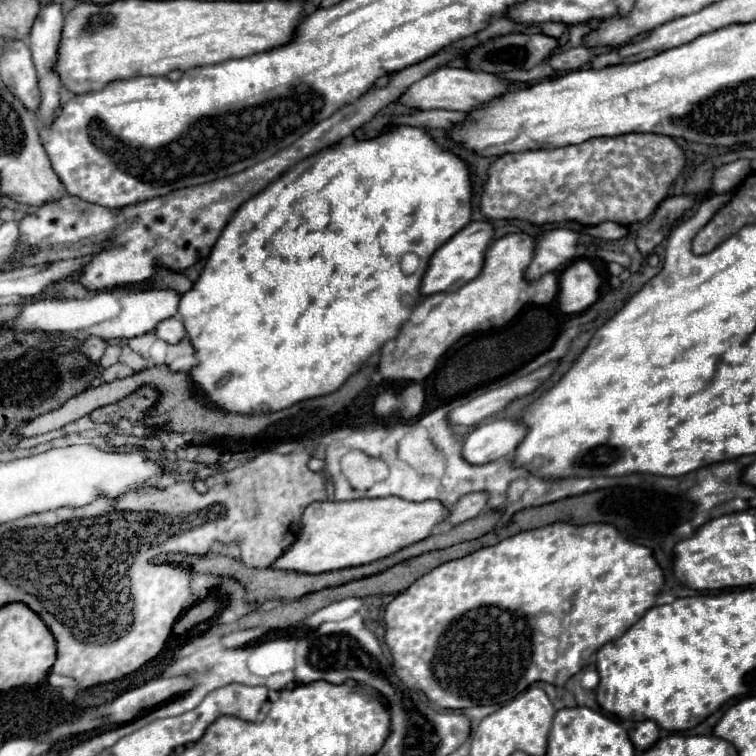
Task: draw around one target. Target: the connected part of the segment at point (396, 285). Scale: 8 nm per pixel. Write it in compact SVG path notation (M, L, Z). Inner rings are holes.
M386 125L372 139L358 139L354 135L348 135L344 139L340 139L338 143L334 143L310 157L304 157L292 169L288 169L284 175L280 175L276 181L272 181L264 191L260 191L258 195L244 201L244 205L240 205L240 209L234 213L230 223L224 227L220 239L216 241L212 253L200 273L200 279L194 283L194 287L188 293L184 293L180 297L178 311L182 315L188 339L192 341L192 345L198 351L198 365L194 365L190 369L192 381L196 381L196 385L200 385L200 389L204 389L204 393L208 393L208 397L212 397L212 405L220 405L220 409L228 409L230 413L280 411L280 409L292 407L298 401L334 393L336 389L340 389L344 385L344 381L352 373L358 371L358 367L364 361L370 359L370 355L378 353L386 341L394 339L398 335L400 327L410 319L412 307L402 305L402 301L400 301L402 295L410 295L412 299L418 299L420 293L434 295L440 291L456 291L480 275L480 271L484 267L486 249L494 241L494 227L490 221L472 221L470 223L470 219L472 219L470 167L458 155L454 155L450 149L442 149L438 145L438 141L422 127ZM406 253L416 253L420 257L420 267L412 275L404 275L400 269L400 261Z

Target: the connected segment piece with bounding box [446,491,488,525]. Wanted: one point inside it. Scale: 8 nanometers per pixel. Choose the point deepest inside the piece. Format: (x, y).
(473, 504)

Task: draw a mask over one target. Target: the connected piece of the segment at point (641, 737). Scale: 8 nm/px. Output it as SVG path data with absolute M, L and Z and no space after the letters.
M640 721L634 725L634 729L630 729L630 741L636 753L642 753L648 747L652 747L656 739L658 739L658 725L654 721Z

